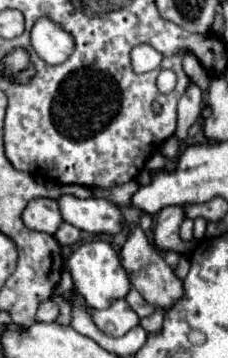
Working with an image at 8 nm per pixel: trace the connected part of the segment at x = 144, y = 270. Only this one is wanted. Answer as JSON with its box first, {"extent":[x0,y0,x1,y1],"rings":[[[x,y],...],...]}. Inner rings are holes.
{"extent":[121,209,185,311],"rings":[[[123,209],[123,215],[125,215],[125,219],[127,219],[129,225],[131,225],[131,235],[129,235],[127,243],[123,245],[121,263],[123,263],[123,267],[125,267],[125,271],[127,271],[127,277],[129,277],[131,285],[133,285],[133,287],[143,295],[143,299],[145,299],[147,303],[151,303],[153,307],[163,309],[163,311],[165,311],[165,309],[171,309],[171,307],[183,297],[183,293],[185,293],[183,281],[181,281],[181,279],[175,275],[175,271],[163,261],[163,257],[149,245],[149,241],[147,241],[147,237],[145,237],[143,229],[139,227],[140,211],[137,209]]]}

